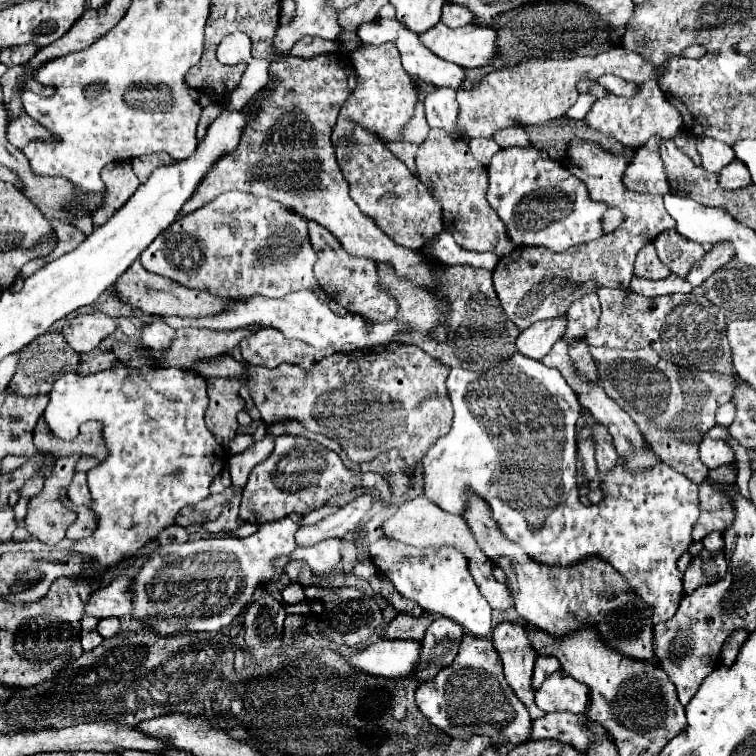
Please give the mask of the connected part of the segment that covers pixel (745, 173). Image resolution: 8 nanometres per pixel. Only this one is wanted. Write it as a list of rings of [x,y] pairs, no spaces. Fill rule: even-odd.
[[[734,159],[720,171],[720,185],[724,189],[742,189],[742,187],[752,185],[748,167],[740,159]]]

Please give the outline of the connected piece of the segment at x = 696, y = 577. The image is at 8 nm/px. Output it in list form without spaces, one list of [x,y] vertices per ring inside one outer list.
[[[702,551],[698,557],[692,559],[692,565],[684,573],[684,593],[690,595],[700,585],[710,585],[720,581],[728,571],[726,559],[722,553],[708,553]]]

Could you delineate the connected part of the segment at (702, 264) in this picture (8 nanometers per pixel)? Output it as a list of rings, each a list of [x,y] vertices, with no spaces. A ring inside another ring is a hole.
[[[714,245],[704,257],[702,261],[698,261],[698,265],[694,265],[694,269],[688,273],[688,281],[692,283],[692,287],[702,285],[714,271],[722,269],[730,259],[734,257],[734,249],[730,249],[730,245]]]

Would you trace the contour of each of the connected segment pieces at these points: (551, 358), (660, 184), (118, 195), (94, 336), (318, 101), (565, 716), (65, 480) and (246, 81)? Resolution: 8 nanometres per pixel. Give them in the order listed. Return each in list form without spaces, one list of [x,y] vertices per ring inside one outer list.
[[[560,339],[556,342],[556,345],[554,345],[551,351],[542,359],[542,362],[548,367],[558,369],[566,379],[568,385],[570,385],[575,392],[578,401],[580,401],[580,405],[582,405],[584,409],[588,409],[594,417],[598,417],[598,421],[602,421],[602,423],[608,427],[608,431],[610,431],[610,435],[612,435],[612,439],[614,439],[614,447],[616,447],[618,455],[624,455],[624,457],[626,457],[630,471],[646,471],[646,469],[650,469],[650,467],[656,463],[654,453],[646,447],[646,443],[644,443],[644,439],[642,439],[642,433],[640,433],[638,425],[632,421],[632,417],[630,417],[628,413],[624,413],[624,411],[618,407],[618,403],[612,401],[612,399],[604,393],[602,387],[592,385],[586,377],[580,377],[577,373],[568,354],[568,344],[564,339]]]
[[[658,137],[646,141],[636,155],[632,157],[622,183],[626,189],[634,193],[652,193],[652,195],[666,195],[670,191],[670,185],[666,181],[660,157],[658,157]]]
[[[128,161],[110,163],[102,169],[100,175],[108,183],[108,197],[104,197],[102,205],[94,213],[94,225],[104,225],[112,217],[112,213],[116,213],[116,209],[120,209],[140,185]]]
[[[92,311],[68,319],[64,323],[62,335],[66,337],[68,345],[72,345],[72,349],[76,349],[78,353],[92,353],[94,349],[100,347],[104,339],[114,335],[116,329],[118,323],[112,317],[100,311]]]
[[[338,51],[338,53],[330,53],[330,55],[320,55],[314,59],[286,57],[286,59],[272,63],[270,69],[274,69],[274,73],[278,73],[278,77],[282,77],[282,89],[278,89],[278,93],[274,93],[274,97],[270,97],[270,105],[266,105],[266,109],[262,109],[262,113],[258,113],[258,121],[254,121],[254,125],[250,125],[250,129],[242,135],[242,145],[238,145],[238,149],[234,153],[230,153],[230,157],[224,157],[218,163],[218,167],[210,169],[210,173],[206,175],[206,181],[202,181],[202,185],[198,187],[198,193],[194,193],[194,197],[190,197],[190,201],[182,207],[182,215],[204,207],[206,203],[214,201],[218,195],[222,195],[226,191],[244,191],[244,193],[252,193],[252,195],[262,195],[262,197],[282,203],[286,209],[290,209],[306,219],[318,221],[322,227],[330,229],[338,237],[338,241],[342,241],[342,247],[350,255],[370,257],[376,263],[392,263],[396,275],[408,277],[422,287],[436,287],[438,283],[436,283],[436,273],[434,273],[432,265],[416,251],[402,249],[400,245],[390,241],[390,237],[386,237],[386,233],[382,233],[382,229],[378,229],[378,225],[374,225],[374,219],[366,217],[358,209],[358,205],[348,195],[346,179],[342,179],[342,171],[336,163],[334,147],[332,147],[332,129],[336,125],[340,107],[344,105],[346,97],[356,87],[356,71],[354,71],[352,61],[344,53]]]
[[[546,713],[546,717],[532,721],[530,739],[556,739],[572,745],[576,751],[586,753],[592,743],[600,737],[610,737],[610,733],[586,713]]]
[[[78,453],[72,457],[58,457],[54,461],[54,469],[52,469],[50,477],[44,483],[44,489],[36,497],[30,499],[30,513],[26,515],[26,529],[28,529],[30,537],[38,537],[40,541],[44,541],[48,545],[56,545],[58,541],[62,541],[66,537],[66,529],[76,521],[76,513],[64,509],[62,503],[58,501],[58,497],[60,497],[60,489],[70,485],[70,477],[74,475],[78,461],[80,461]]]
[[[251,57],[240,83],[224,101],[228,110],[240,110],[268,82],[268,67],[276,59],[254,59]]]

